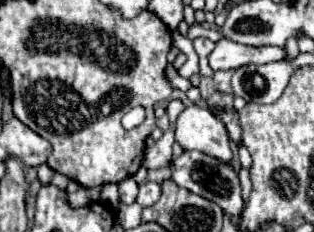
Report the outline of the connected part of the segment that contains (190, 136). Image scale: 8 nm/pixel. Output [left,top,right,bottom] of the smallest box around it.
[176,106,232,162]

